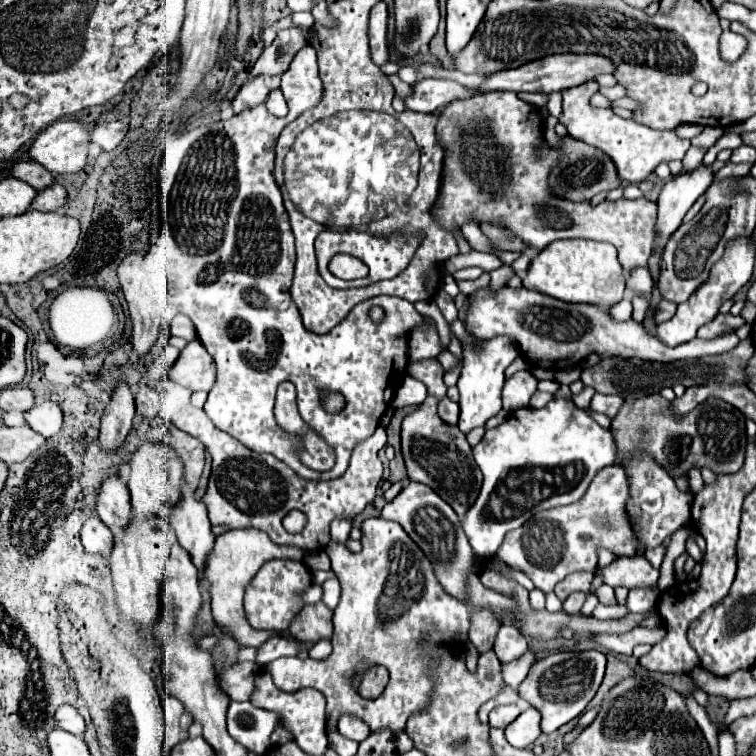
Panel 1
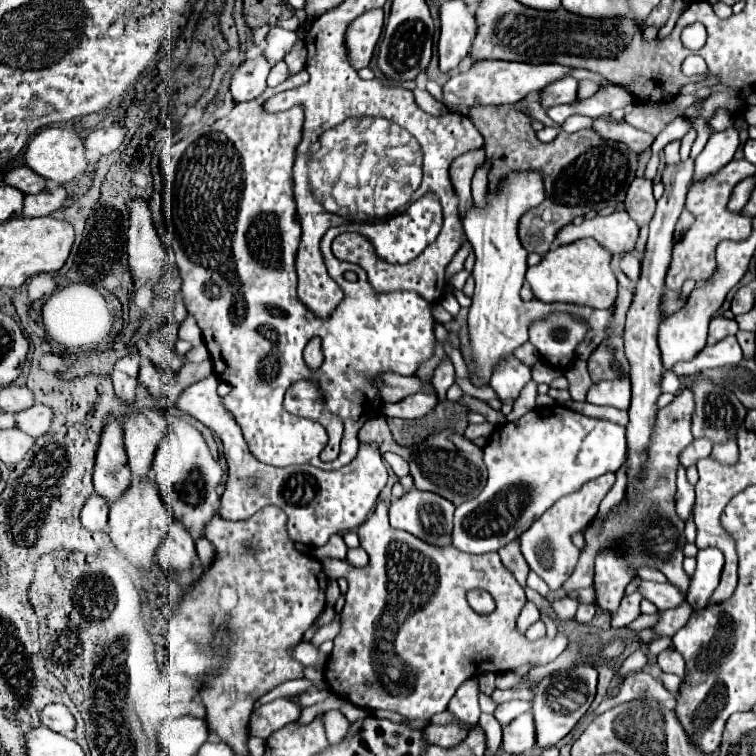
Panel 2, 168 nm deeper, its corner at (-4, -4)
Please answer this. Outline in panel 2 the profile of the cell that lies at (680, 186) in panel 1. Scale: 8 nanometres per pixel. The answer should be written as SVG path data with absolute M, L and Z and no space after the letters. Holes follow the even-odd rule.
M736 128L716 132L708 140L708 144L700 152L700 156L696 158L694 182L714 176L722 166L726 166L732 160L738 146L740 146L740 140L738 140L738 130Z

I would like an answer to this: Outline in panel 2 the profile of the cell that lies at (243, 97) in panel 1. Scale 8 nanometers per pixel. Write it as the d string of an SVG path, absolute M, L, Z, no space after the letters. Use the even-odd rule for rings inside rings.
M266 58L246 60L244 64L240 64L230 84L234 102L248 102L248 100L258 98L268 88L266 86L268 72L270 72L270 64L266 62Z

